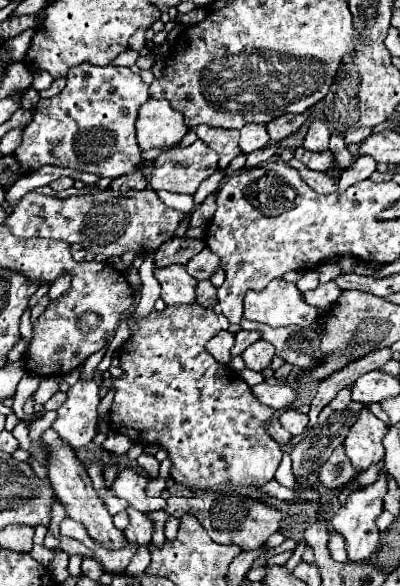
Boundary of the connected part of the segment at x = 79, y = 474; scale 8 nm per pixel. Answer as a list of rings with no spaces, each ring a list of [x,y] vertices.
[[[48,429],[42,435],[42,443],[48,445],[50,449],[50,463],[48,463],[48,475],[50,475],[50,483],[52,489],[56,493],[56,497],[60,499],[60,503],[66,507],[66,515],[74,521],[80,521],[86,525],[90,537],[94,537],[96,541],[100,541],[104,547],[108,549],[120,549],[124,545],[124,533],[112,523],[112,515],[108,513],[106,505],[98,499],[96,491],[92,489],[90,477],[84,469],[84,465],[76,459],[74,449],[68,447],[66,443],[62,443],[58,439],[58,433],[54,429]]]

